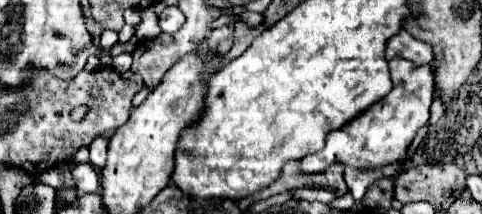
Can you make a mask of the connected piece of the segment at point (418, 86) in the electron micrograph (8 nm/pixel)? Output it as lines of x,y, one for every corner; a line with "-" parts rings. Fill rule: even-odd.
403,57
391,59
389,69
393,79
391,93
365,109
365,113
359,113
345,127
329,133
323,151
301,159
301,171
319,173
335,161
353,167
379,167
395,163
397,159
403,159
407,155
407,147
413,141
415,133
429,121
429,107
435,89
433,69
429,63
415,65
413,61
407,61

